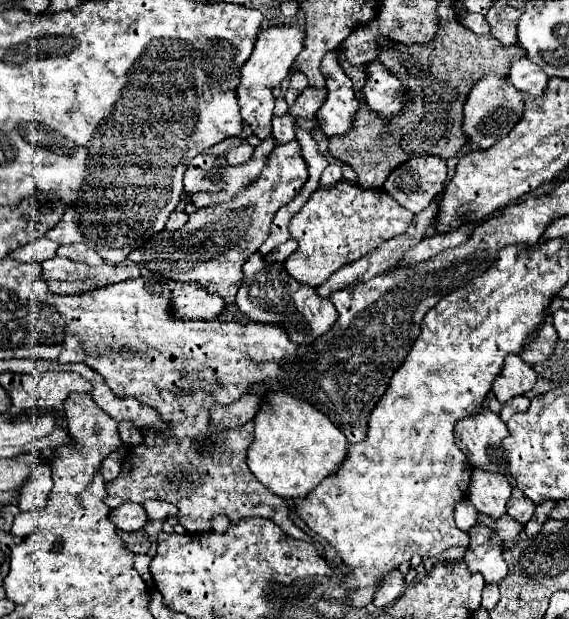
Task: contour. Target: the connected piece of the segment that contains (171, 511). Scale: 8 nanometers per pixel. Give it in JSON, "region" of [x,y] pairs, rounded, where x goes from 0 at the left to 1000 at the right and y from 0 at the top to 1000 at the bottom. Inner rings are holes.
{"region":[[[276,806],[255,809],[251,822],[258,826],[262,842],[290,842],[290,838],[311,832],[311,819],[308,816],[293,813],[293,809],[276,809]]]}

